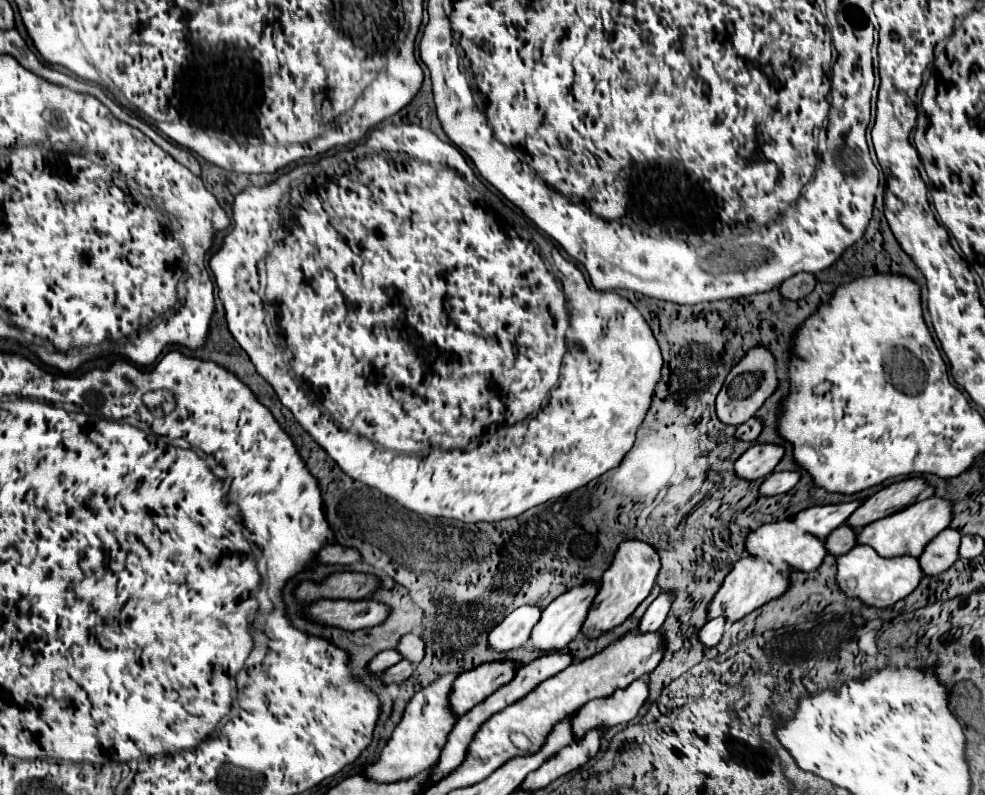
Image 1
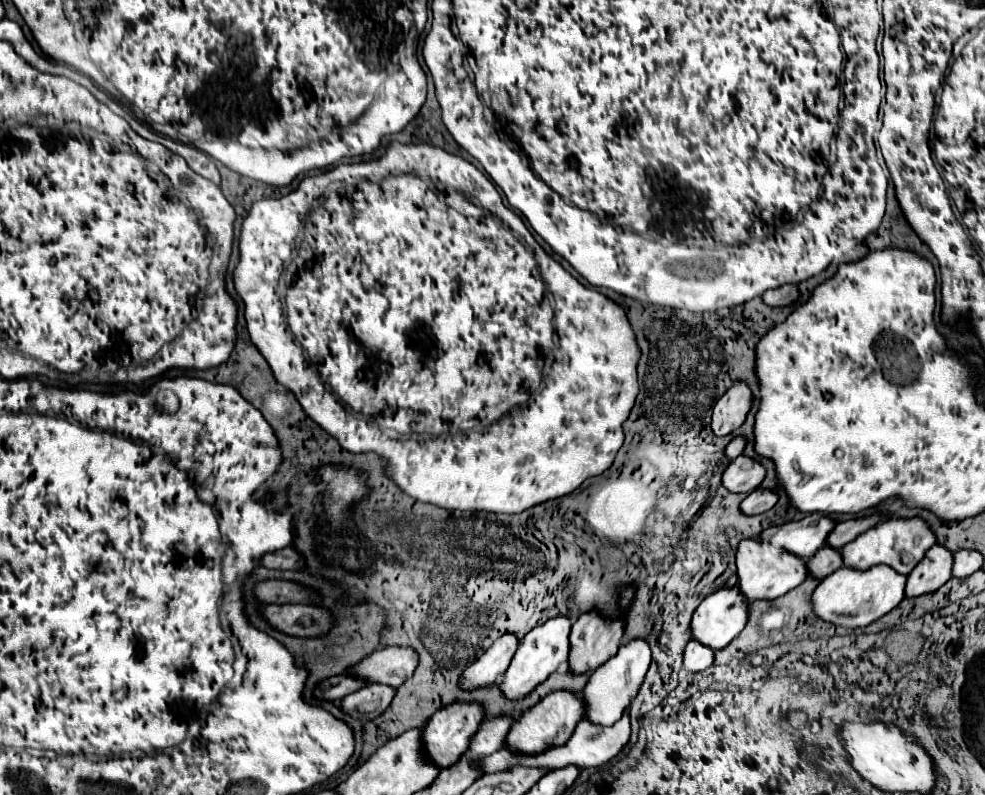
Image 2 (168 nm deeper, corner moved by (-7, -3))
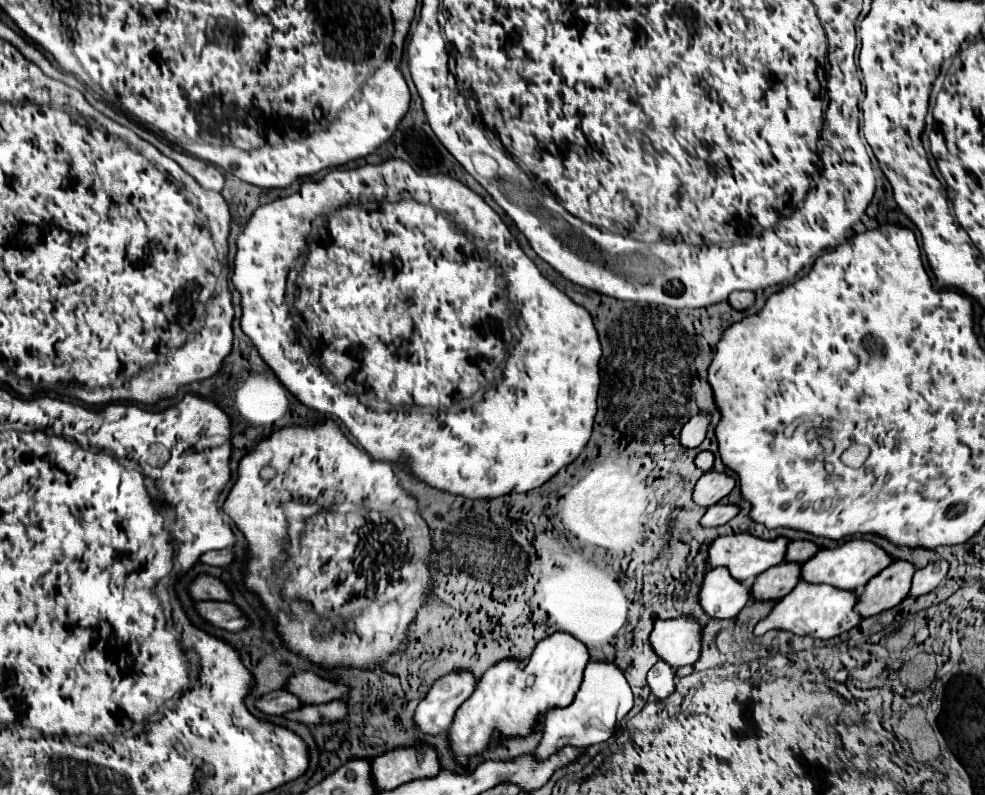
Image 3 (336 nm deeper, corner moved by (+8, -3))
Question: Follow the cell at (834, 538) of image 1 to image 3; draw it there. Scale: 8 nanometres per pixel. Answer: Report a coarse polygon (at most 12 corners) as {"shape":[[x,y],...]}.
{"shape":[[780,563],[756,577],[756,601],[782,599],[800,581],[802,563]]}

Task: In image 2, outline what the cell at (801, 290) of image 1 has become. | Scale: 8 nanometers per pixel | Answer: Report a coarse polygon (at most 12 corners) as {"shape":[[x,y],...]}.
{"shape":[[783,285],[763,293],[769,307],[789,305],[799,297],[795,285]]}

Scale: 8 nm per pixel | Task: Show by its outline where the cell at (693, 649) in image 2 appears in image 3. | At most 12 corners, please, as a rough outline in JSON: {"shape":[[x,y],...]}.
{"shape":[[662,659],[648,671],[648,685],[656,699],[676,687],[676,667]]}

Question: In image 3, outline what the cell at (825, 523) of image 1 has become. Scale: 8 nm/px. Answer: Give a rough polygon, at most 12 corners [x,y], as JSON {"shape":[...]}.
{"shape":[[726,535],[710,545],[708,565],[742,583],[784,561],[786,537]]}

